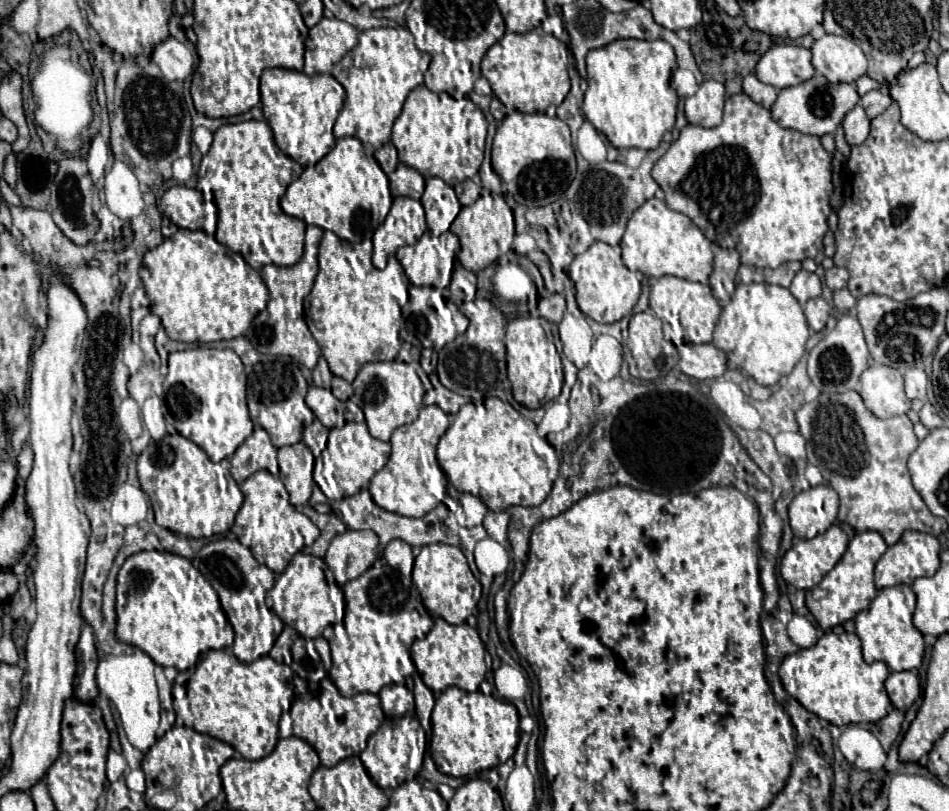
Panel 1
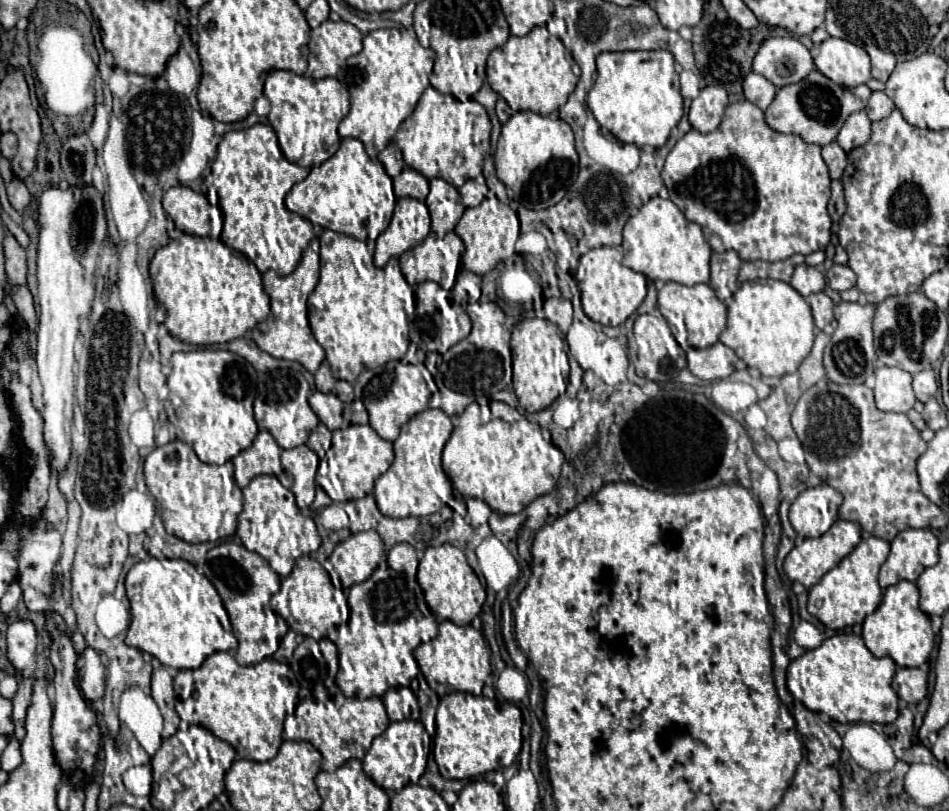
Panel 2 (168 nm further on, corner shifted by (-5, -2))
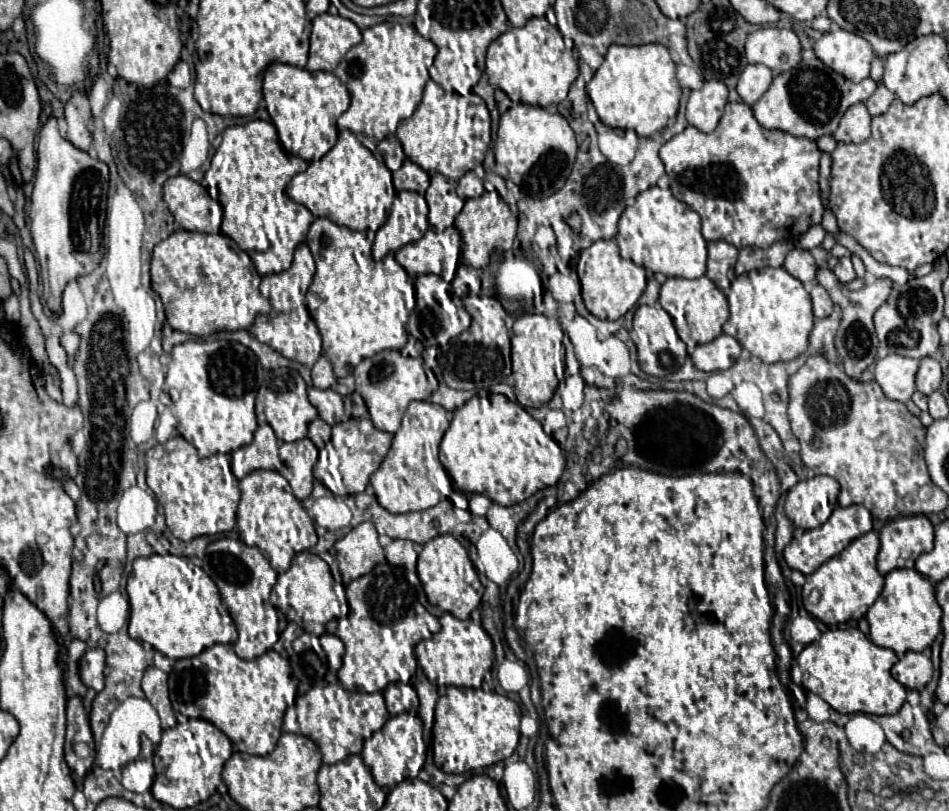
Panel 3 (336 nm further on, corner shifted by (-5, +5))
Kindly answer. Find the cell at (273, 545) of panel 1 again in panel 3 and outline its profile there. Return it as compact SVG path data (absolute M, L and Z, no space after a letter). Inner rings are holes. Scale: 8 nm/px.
M254 471L240 481L242 499L238 505L238 531L246 545L254 545L266 553L274 571L282 573L290 567L292 557L314 547L318 541L314 521L302 503L292 495L288 481L278 471Z

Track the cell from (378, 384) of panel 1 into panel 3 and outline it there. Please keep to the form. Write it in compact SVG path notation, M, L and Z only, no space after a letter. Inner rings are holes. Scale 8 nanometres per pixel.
M382 351L370 359L364 359L358 367L354 367L356 391L366 401L372 423L388 433L396 433L402 421L402 415L410 401L428 399L439 387L439 382L432 372L424 368L422 357L404 357L400 351Z

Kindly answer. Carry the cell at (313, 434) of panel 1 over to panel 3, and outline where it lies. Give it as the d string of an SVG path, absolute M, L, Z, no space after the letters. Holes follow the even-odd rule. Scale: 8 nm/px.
M317 418L310 423L307 437L318 449L322 449L331 438L331 426Z

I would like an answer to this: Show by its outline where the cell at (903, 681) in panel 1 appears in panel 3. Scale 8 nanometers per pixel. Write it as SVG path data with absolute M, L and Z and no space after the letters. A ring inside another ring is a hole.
M908 651L894 667L892 667L892 675L906 687L912 691L922 691L928 681L932 679L932 661L930 657L922 655L922 653L914 653Z

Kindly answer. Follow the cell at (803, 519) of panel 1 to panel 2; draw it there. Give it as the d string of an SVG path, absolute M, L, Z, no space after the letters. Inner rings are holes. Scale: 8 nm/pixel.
M828 484L806 488L790 506L790 524L804 538L822 536L836 520L842 494Z

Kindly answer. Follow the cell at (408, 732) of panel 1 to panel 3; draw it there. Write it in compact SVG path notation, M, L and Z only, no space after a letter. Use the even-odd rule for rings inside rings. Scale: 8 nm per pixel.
M405 712L390 717L386 725L364 743L362 759L380 787L394 787L400 781L417 778L424 766L426 751L422 720L415 713Z

